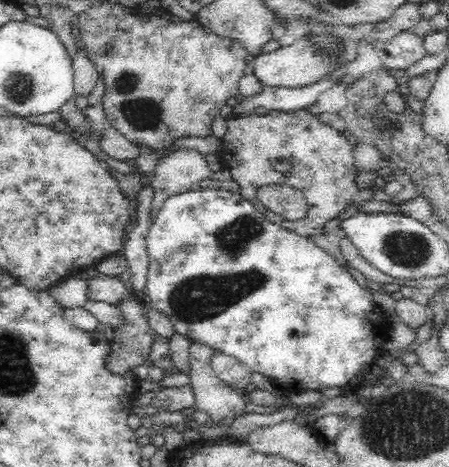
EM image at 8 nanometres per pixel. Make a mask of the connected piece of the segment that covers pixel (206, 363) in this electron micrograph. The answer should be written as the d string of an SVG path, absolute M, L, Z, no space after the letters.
M193 341L189 352L192 365L189 376L194 391L194 408L208 412L212 420L244 415L246 403L242 396L237 390L228 389L227 384L214 374L212 358L216 350L202 342Z

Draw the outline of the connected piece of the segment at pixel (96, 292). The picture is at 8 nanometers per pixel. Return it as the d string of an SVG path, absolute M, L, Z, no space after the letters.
M99 275L84 281L86 281L86 292L91 301L116 305L130 293L130 285L125 277Z

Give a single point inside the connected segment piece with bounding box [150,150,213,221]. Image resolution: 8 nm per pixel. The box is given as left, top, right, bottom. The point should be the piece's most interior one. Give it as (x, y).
(183, 170)

